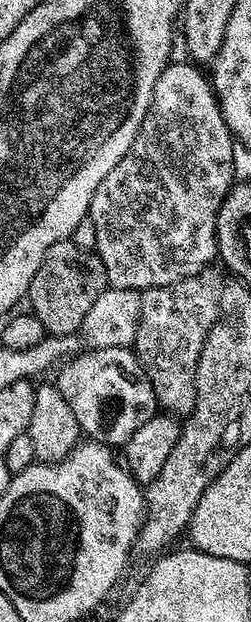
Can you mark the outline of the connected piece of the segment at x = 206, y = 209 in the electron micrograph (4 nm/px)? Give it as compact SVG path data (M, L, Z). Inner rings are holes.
M185 61L185 63L169 62L154 85L154 93L148 106L148 112L130 145L130 149L126 149L122 161L118 161L118 165L114 165L114 169L110 169L110 173L106 173L102 185L98 185L98 189L90 201L87 218L94 221L95 252L99 255L102 265L106 269L109 287L130 289L141 293L147 291L149 287L171 287L172 284L181 283L182 280L190 278L191 275L201 274L207 268L204 266L212 258L214 260L217 258L218 248L213 236L216 233L216 219L220 216L224 198L228 196L229 191L234 186L234 136L228 128L228 122L224 119L224 114L220 111L220 100L216 98L216 92L209 76L205 72L203 75L200 71L203 70L199 66L188 61Z

